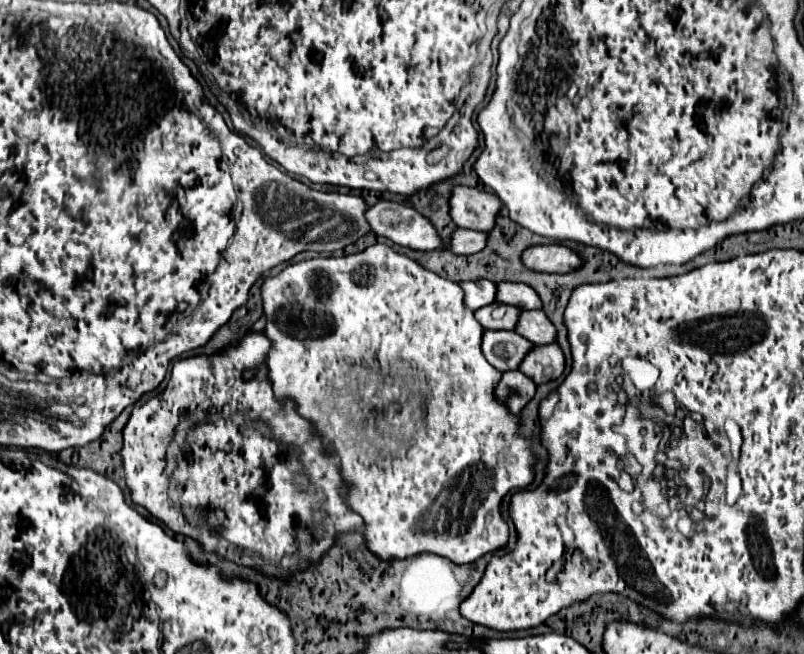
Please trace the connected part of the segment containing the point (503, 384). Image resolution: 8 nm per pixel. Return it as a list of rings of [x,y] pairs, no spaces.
[[[506,371],[494,387],[494,397],[498,403],[506,403],[512,415],[518,415],[520,409],[534,397],[534,391],[534,381],[530,381],[530,377],[522,371]]]

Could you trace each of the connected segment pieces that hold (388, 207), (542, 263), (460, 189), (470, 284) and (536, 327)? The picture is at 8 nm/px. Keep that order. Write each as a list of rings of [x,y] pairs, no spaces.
[[[380,201],[366,211],[366,221],[374,235],[382,235],[396,245],[418,251],[442,247],[434,225],[412,207],[394,201]]]
[[[532,245],[522,251],[522,263],[540,273],[566,273],[578,267],[582,259],[564,245]]]
[[[456,185],[450,199],[450,217],[458,227],[474,231],[490,231],[500,211],[500,199],[488,191]]]
[[[480,279],[480,281],[462,281],[460,283],[462,291],[464,291],[464,303],[468,309],[476,309],[476,307],[484,307],[490,305],[490,301],[494,301],[496,295],[496,285],[490,283],[488,279]]]
[[[522,309],[514,331],[534,345],[546,345],[556,339],[556,327],[542,309]]]

